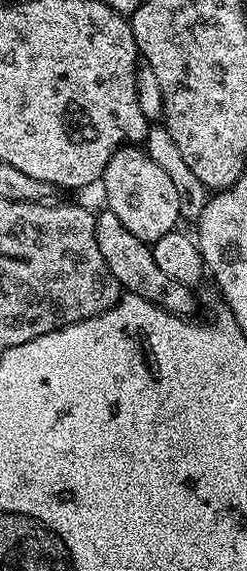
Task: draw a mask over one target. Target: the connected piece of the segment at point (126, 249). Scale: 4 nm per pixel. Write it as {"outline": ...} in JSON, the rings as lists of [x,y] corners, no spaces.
{"outline":[[[104,208],[95,219],[97,247],[101,251],[109,271],[113,271],[113,279],[117,279],[120,290],[137,295],[141,299],[149,299],[154,305],[160,305],[165,311],[175,313],[178,317],[190,318],[195,309],[195,297],[192,286],[177,283],[177,279],[169,279],[163,274],[161,267],[153,259],[151,245],[137,236],[130,234],[121,225],[111,209]]]}

